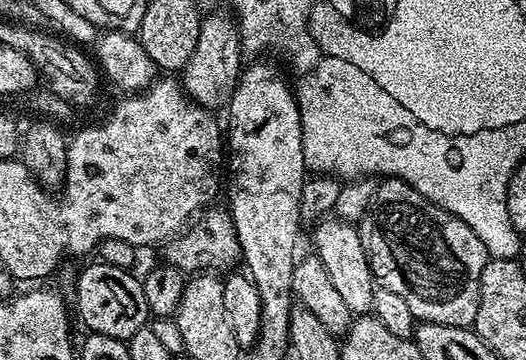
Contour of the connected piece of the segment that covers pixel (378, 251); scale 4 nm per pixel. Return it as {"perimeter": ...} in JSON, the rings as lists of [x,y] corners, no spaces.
{"perimeter":[[[386,178],[379,181],[378,191],[374,197],[374,205],[366,211],[366,215],[362,218],[361,222],[357,223],[356,229],[360,240],[364,244],[364,252],[370,258],[370,270],[374,273],[375,283],[383,290],[398,293],[408,304],[408,308],[412,308],[414,317],[418,322],[435,322],[436,324],[473,327],[476,320],[476,308],[478,307],[478,293],[480,292],[480,272],[486,266],[488,255],[484,244],[480,244],[480,236],[476,236],[476,232],[472,232],[472,228],[468,228],[468,224],[464,224],[464,220],[460,220],[456,216],[452,216],[452,212],[432,204],[424,195],[416,192],[416,188],[409,186],[407,182],[402,182],[399,178]]]}

